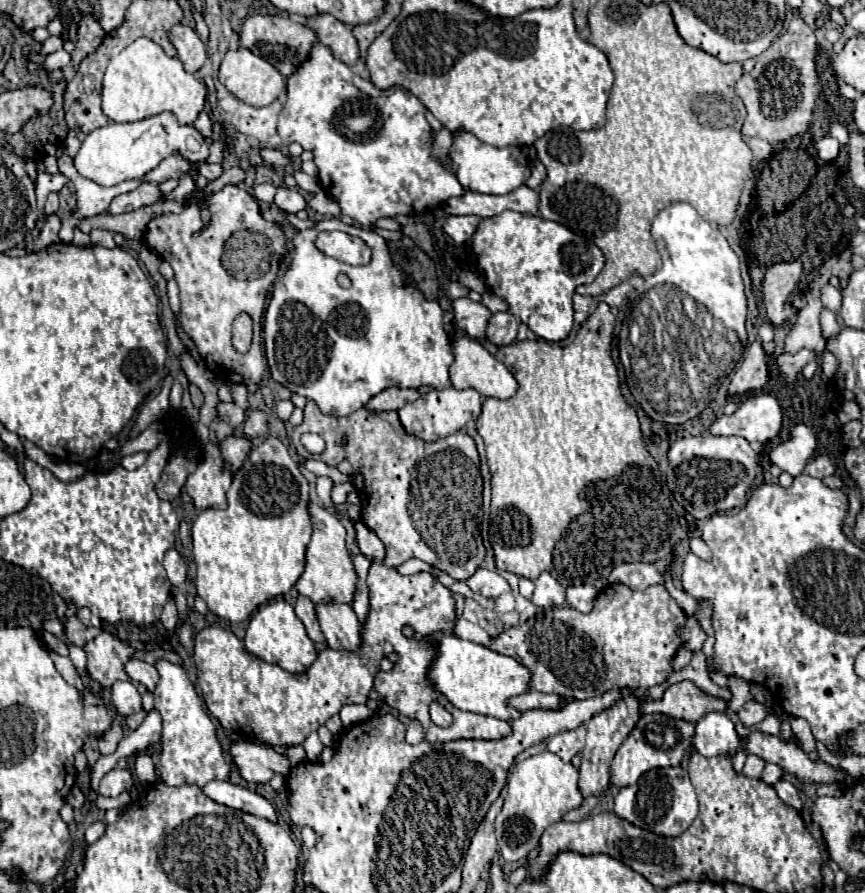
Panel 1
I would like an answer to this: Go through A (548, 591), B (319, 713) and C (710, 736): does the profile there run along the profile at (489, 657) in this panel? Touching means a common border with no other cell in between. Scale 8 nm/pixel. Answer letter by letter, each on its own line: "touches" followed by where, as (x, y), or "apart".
A: apart
B: touches (448, 699)
C: apart

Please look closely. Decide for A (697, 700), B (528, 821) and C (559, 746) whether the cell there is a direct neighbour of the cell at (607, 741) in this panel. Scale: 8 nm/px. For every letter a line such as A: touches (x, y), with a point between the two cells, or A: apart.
A: touches (639, 707)
B: touches (577, 785)
C: touches (584, 737)

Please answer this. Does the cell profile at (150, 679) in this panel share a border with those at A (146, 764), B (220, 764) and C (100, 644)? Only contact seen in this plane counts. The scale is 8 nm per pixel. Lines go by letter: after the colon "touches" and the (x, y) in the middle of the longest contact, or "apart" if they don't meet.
A: apart
B: touches (158, 677)
C: touches (131, 678)

